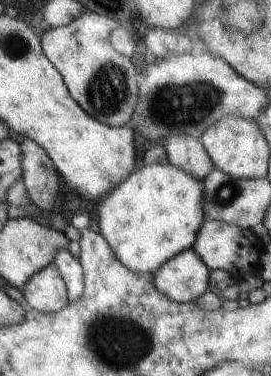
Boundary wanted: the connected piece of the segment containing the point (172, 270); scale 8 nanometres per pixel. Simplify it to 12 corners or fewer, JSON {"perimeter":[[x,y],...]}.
{"perimeter":[[196,251],[167,262],[154,285],[176,303],[210,289],[210,269]]}

